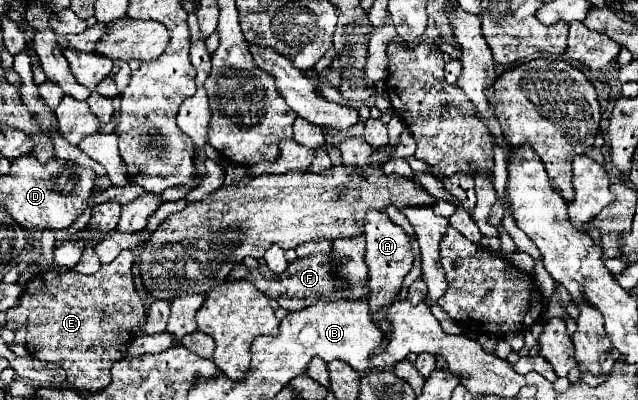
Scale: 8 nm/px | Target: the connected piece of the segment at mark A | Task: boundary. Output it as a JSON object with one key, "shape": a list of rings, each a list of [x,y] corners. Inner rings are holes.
{"shape":[[[368,210],[364,218],[364,238],[366,238],[366,264],[368,264],[368,306],[372,308],[372,314],[380,308],[394,302],[394,298],[402,290],[402,282],[406,274],[412,270],[414,252],[410,248],[410,236],[392,220],[386,216],[386,212]]]}

